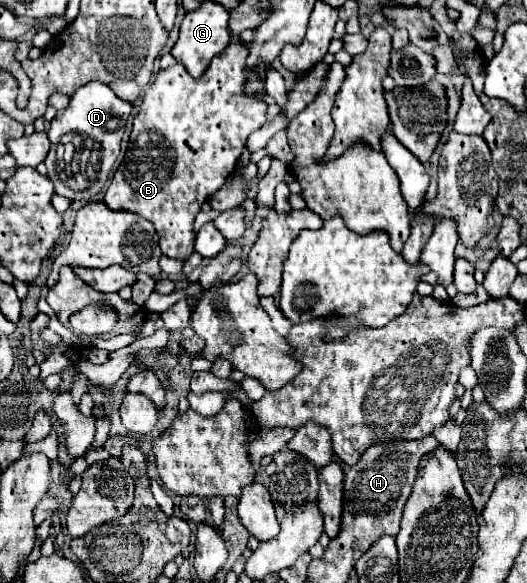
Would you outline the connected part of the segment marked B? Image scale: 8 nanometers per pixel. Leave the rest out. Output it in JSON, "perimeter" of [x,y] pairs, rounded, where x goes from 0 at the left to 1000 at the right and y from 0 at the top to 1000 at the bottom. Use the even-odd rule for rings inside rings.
{"perimeter":[[[444,65],[376,137],[342,110],[304,120],[254,199],[243,261],[197,333],[197,350],[285,377],[319,443],[353,446],[368,432],[372,367],[444,298],[467,237],[505,209],[505,178],[459,165],[463,110],[467,75]]]}

